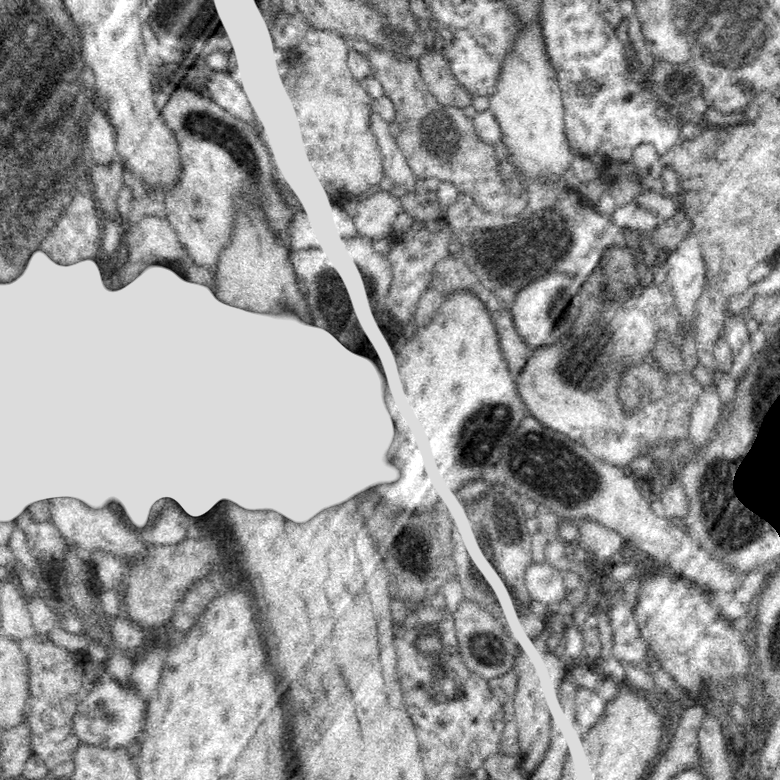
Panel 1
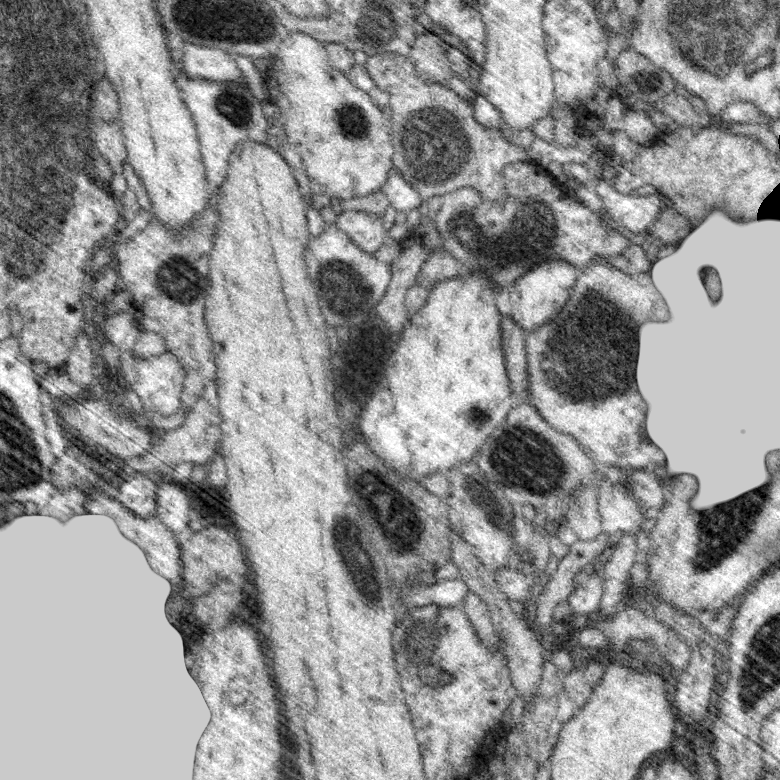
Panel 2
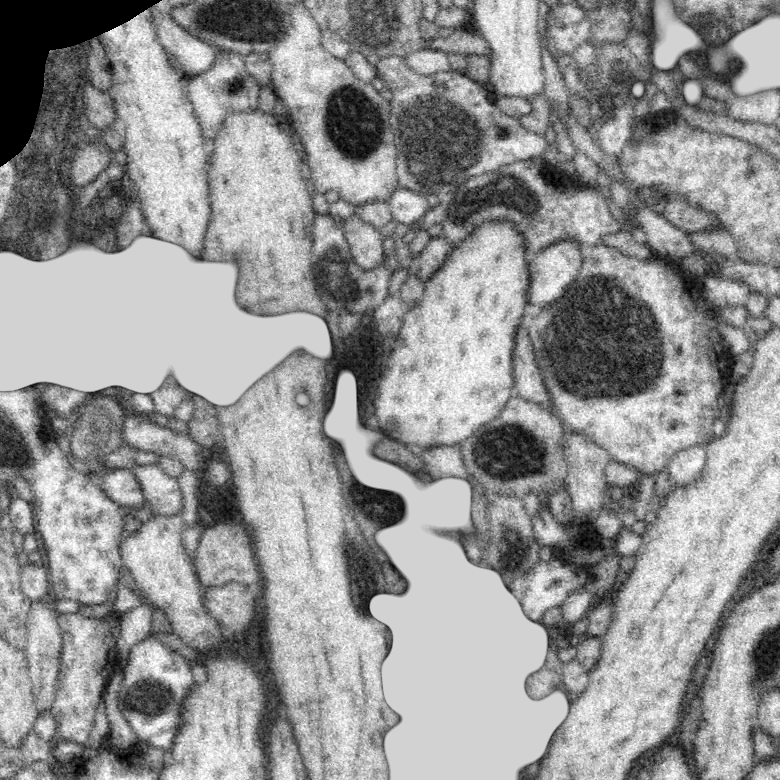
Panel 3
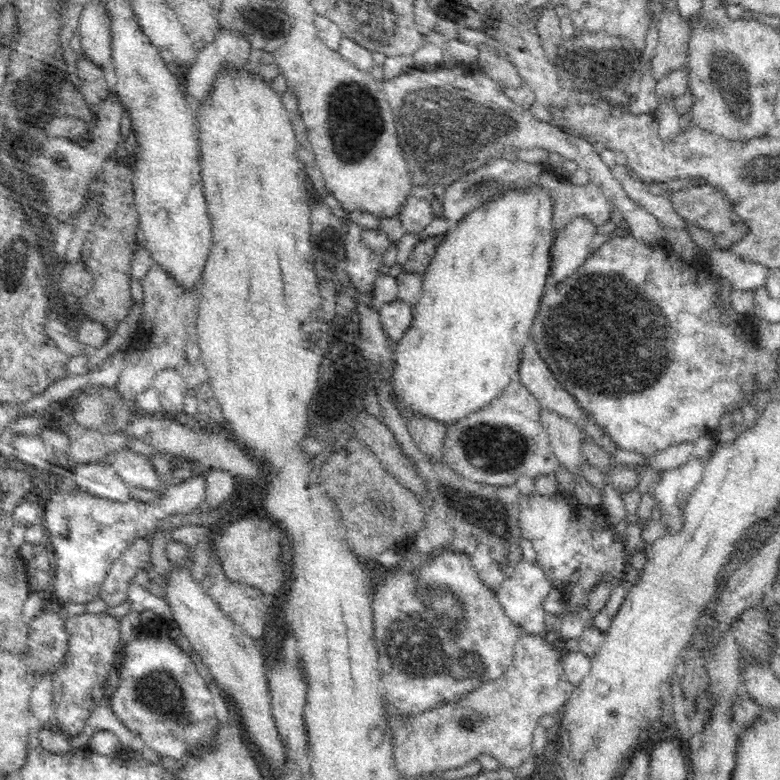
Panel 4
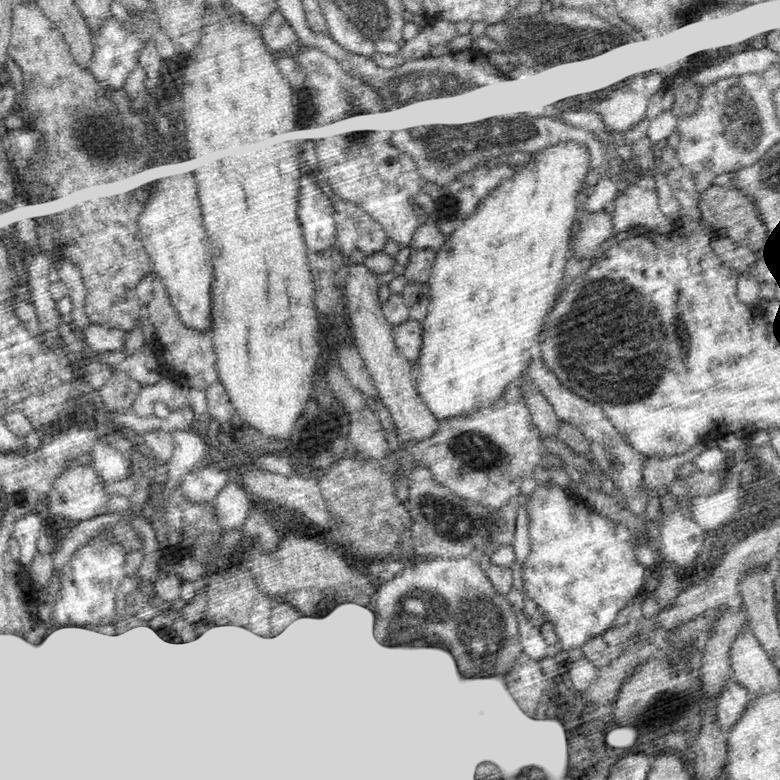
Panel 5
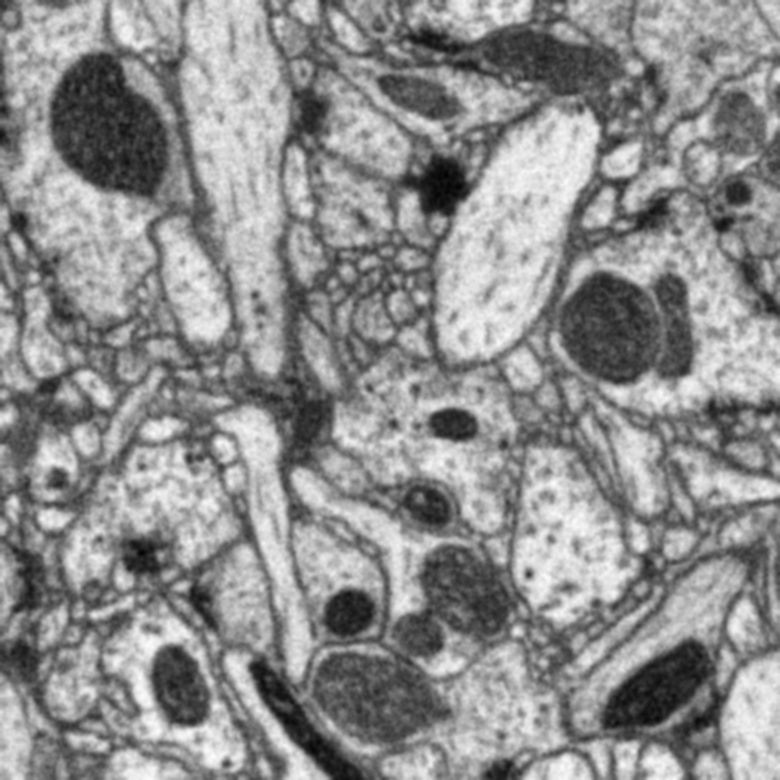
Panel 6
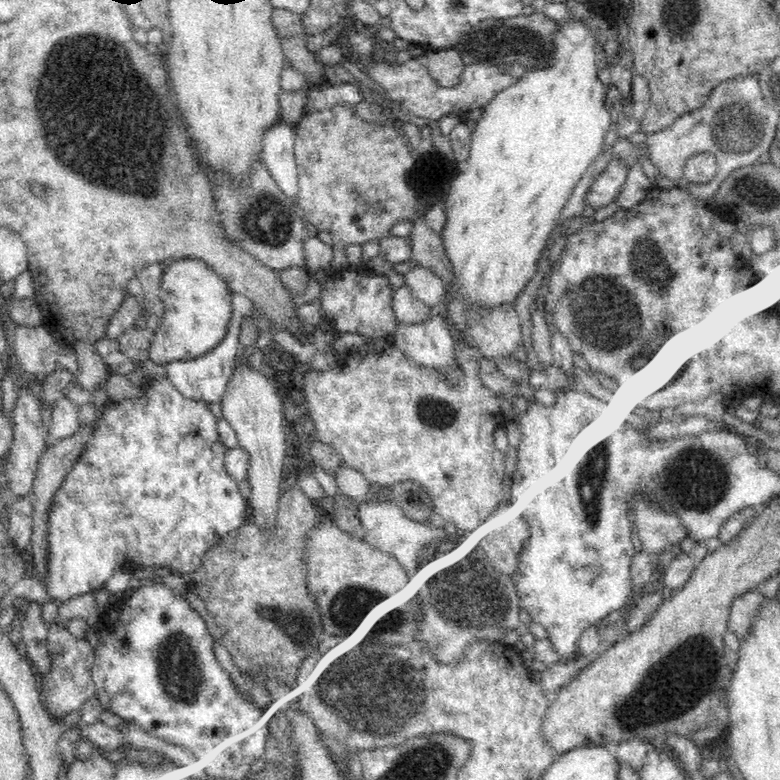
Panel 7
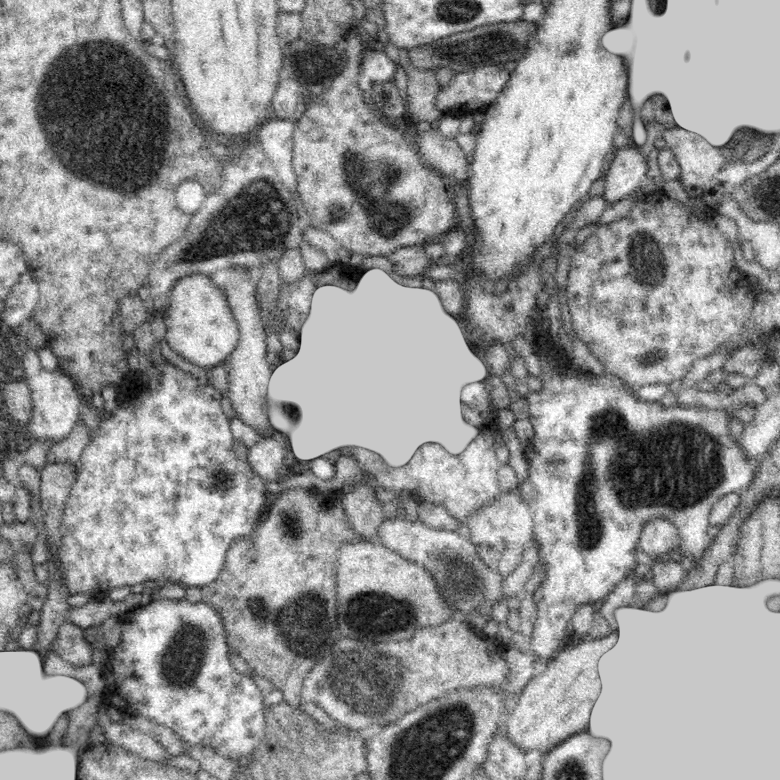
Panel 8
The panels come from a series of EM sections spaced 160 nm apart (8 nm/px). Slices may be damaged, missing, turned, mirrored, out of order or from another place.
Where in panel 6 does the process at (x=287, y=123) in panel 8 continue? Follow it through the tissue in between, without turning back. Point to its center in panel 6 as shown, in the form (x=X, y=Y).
(x=300, y=197)

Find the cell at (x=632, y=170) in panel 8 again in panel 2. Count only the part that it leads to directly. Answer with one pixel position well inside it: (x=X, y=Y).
(x=540, y=295)

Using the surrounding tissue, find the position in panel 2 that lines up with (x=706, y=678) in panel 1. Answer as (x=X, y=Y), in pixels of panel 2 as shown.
(x=695, y=683)

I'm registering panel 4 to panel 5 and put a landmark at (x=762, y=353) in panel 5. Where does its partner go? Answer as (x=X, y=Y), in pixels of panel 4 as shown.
(x=761, y=348)

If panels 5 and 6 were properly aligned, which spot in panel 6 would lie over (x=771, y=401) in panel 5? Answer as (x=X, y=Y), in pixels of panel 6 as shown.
(x=768, y=391)

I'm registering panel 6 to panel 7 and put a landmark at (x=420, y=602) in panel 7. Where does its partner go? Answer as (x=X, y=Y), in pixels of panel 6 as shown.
(x=417, y=598)

